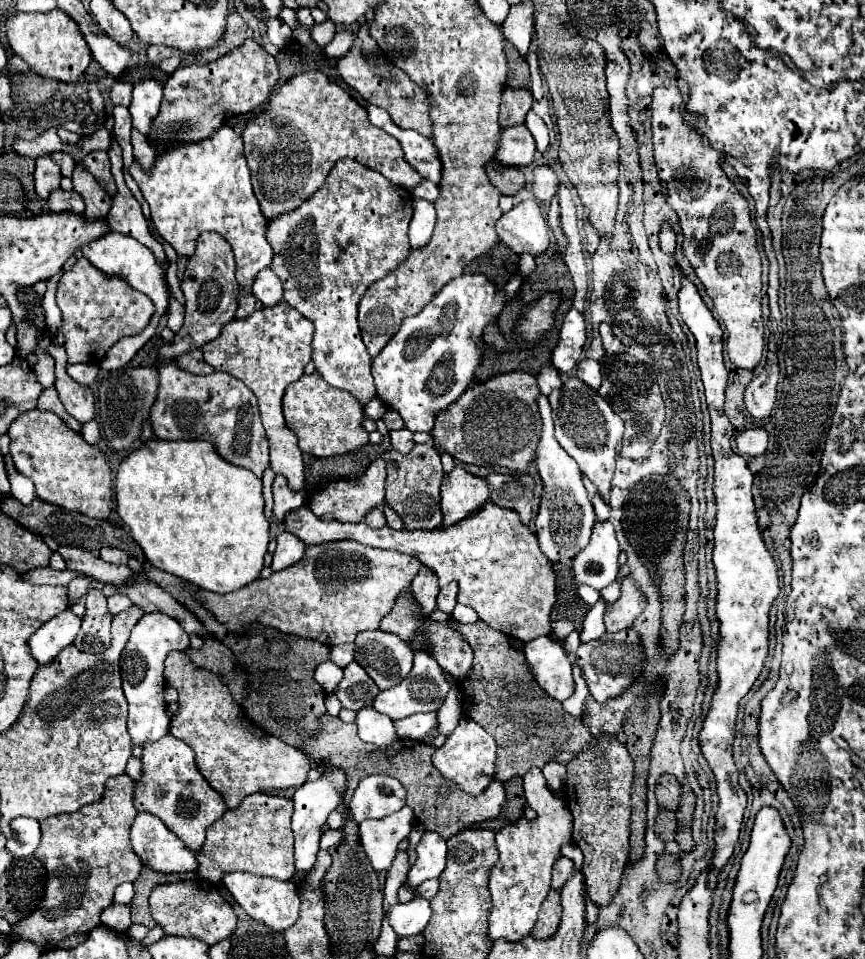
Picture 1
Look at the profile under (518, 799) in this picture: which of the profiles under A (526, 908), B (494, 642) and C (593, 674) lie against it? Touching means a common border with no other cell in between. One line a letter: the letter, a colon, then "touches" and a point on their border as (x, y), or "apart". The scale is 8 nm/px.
A: touches (523, 791)
B: touches (512, 777)
C: apart

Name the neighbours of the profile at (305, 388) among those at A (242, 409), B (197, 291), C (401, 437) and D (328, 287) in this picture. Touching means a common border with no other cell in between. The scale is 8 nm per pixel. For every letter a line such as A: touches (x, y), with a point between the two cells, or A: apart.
A: apart
B: apart
C: apart
D: touches (338, 388)

